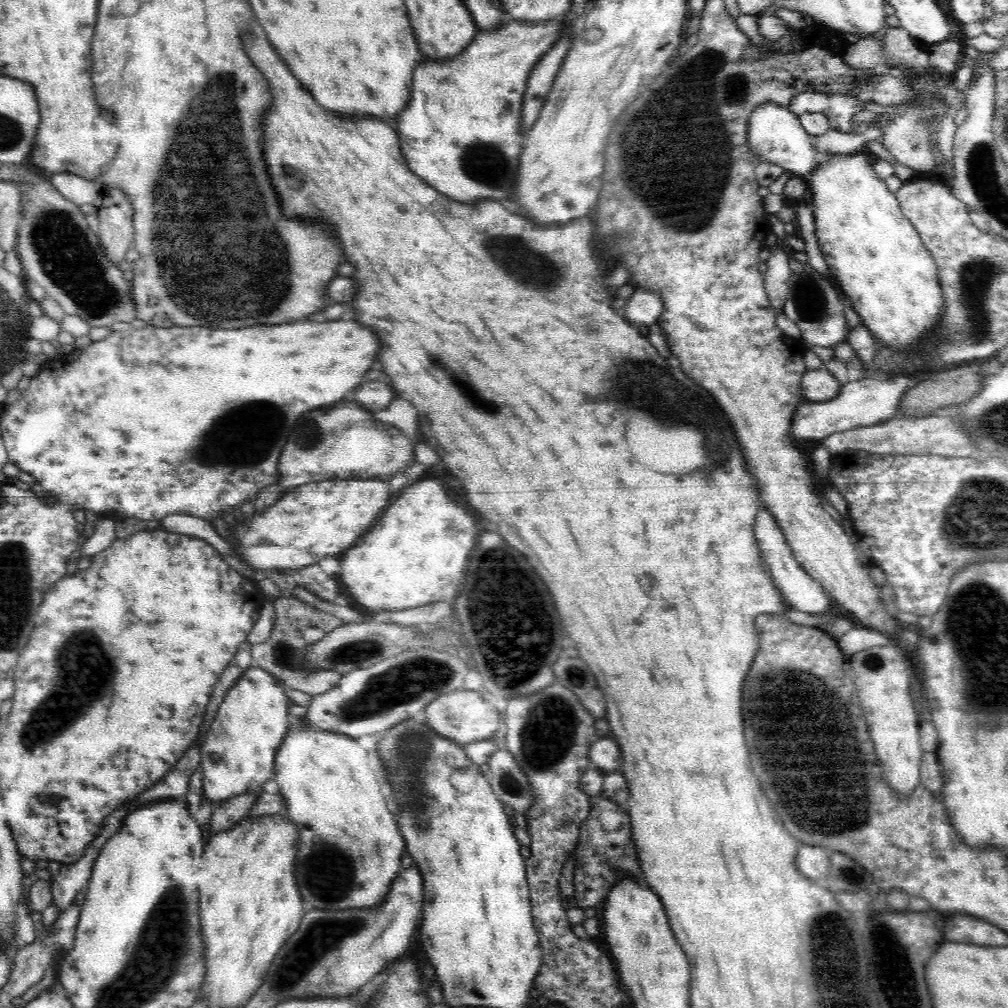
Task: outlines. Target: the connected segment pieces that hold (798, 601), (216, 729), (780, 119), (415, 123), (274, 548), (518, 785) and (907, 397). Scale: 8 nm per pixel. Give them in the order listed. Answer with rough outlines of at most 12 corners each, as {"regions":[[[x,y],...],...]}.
{"regions":[[[774,515],[753,526],[768,574],[791,609],[820,615],[830,596],[794,558]],[[250,667],[199,762],[215,808],[258,793],[291,726],[285,684]],[[764,102],[748,116],[761,161],[807,177],[826,155],[797,115]],[[564,14],[424,60],[396,118],[408,168],[512,198],[522,102]],[[324,479],[236,522],[245,564],[293,572],[354,546],[384,480]],[[512,753],[487,762],[488,781],[510,812],[527,813],[533,792]],[[980,362],[924,378],[900,402],[904,418],[931,416],[982,391]]]}

